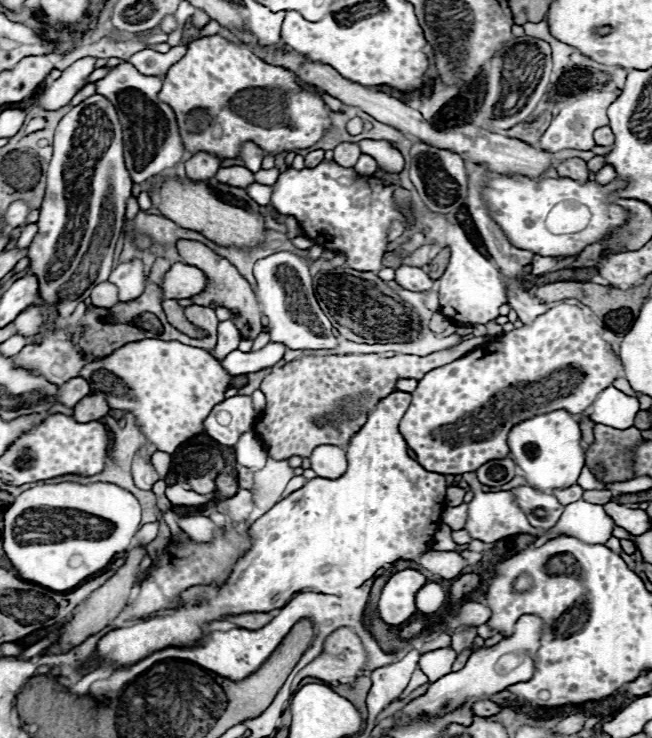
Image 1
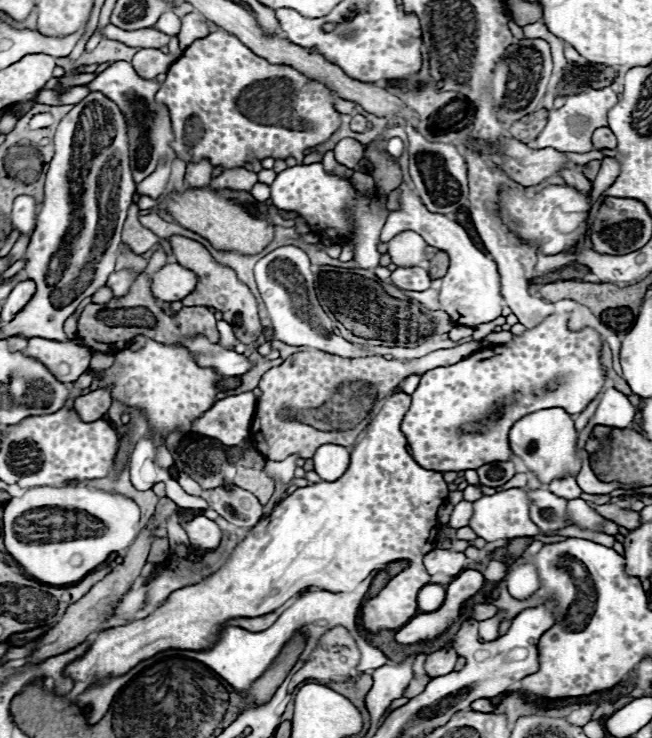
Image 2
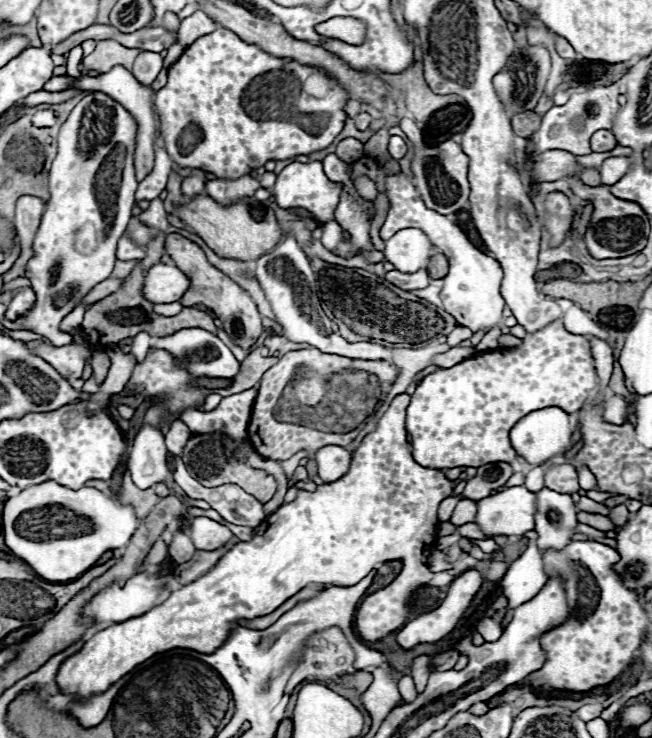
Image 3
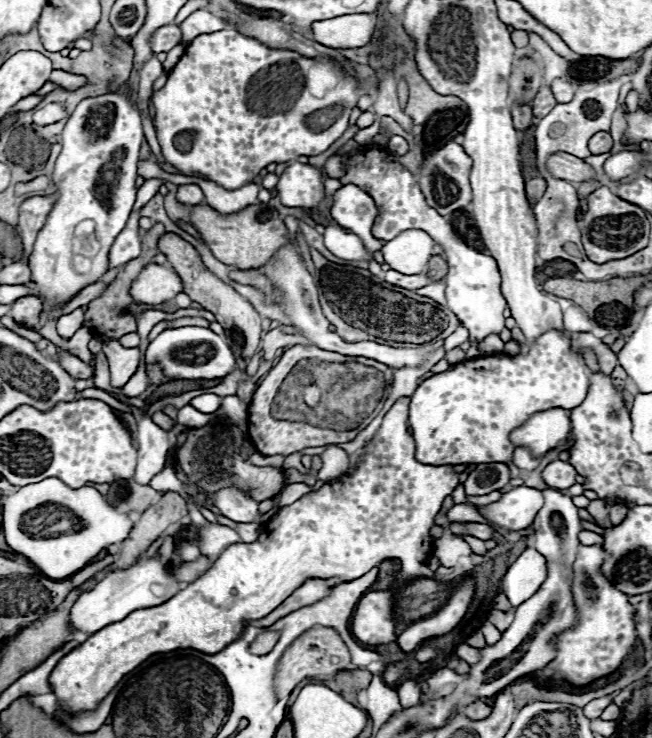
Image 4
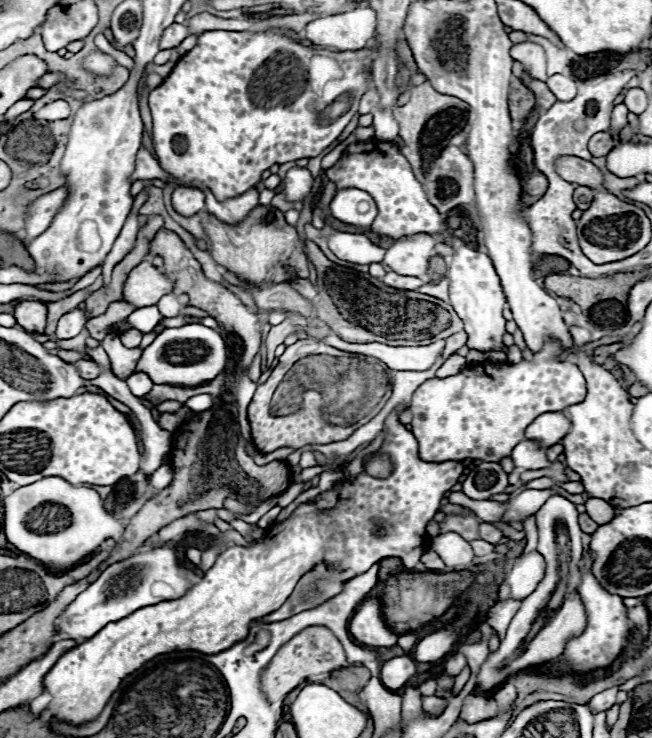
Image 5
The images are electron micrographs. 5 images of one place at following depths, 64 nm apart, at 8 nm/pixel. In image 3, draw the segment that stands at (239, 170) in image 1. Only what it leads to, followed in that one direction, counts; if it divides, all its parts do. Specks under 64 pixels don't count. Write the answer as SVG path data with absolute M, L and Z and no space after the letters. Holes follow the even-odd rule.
M242 176L238 180L208 180L206 182L206 194L224 206L232 206L244 198L252 198L258 188L260 188L260 182L252 176Z

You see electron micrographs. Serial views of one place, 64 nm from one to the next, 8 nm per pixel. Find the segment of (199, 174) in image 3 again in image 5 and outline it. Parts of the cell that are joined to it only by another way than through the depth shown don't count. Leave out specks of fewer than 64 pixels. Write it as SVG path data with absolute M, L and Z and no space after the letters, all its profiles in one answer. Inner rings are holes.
M176 188L172 194L172 206L182 216L194 216L204 210L204 194L196 188Z

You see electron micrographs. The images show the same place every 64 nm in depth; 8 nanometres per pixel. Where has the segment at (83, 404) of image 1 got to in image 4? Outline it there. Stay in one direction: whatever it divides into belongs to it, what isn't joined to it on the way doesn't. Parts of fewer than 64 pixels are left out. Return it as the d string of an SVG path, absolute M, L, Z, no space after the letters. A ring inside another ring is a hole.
M104 340L102 352L106 354L106 358L110 362L112 386L124 386L140 364L140 350L124 348L124 346L120 346L118 340Z

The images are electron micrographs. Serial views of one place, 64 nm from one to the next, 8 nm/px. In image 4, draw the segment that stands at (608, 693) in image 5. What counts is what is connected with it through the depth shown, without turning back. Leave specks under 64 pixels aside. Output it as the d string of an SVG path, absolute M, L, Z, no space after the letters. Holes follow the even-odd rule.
M612 696L596 698L596 700L592 700L592 702L588 702L588 704L584 706L584 714L586 714L588 718L596 718L596 716L600 716L602 710L604 710L606 706L610 706L610 704L612 704Z

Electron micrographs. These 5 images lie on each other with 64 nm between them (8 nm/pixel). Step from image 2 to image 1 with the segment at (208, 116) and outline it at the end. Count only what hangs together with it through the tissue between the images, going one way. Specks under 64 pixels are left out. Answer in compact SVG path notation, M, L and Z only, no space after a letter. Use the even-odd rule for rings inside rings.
M220 34L192 40L184 58L168 70L164 86L158 92L160 100L164 100L176 114L182 148L190 154L212 152L220 160L240 158L244 142L254 142L264 154L274 156L316 144L330 130L330 108L326 106L320 94L320 90L304 90L296 82L296 74L288 68L266 64L264 60L254 56L250 48L230 42Z

